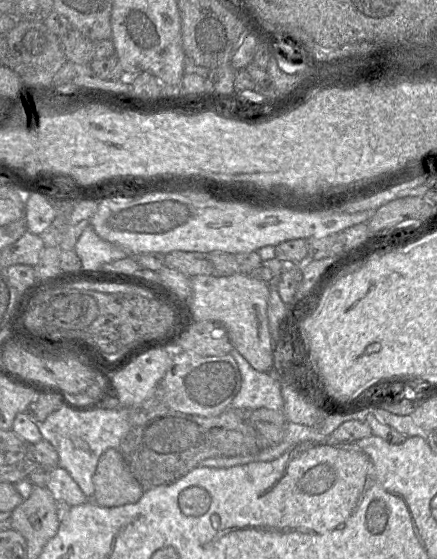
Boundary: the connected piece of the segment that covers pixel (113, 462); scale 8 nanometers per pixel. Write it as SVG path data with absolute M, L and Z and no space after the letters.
M116 448L101 455L92 481L95 489L92 500L101 507L135 503L144 493Z

